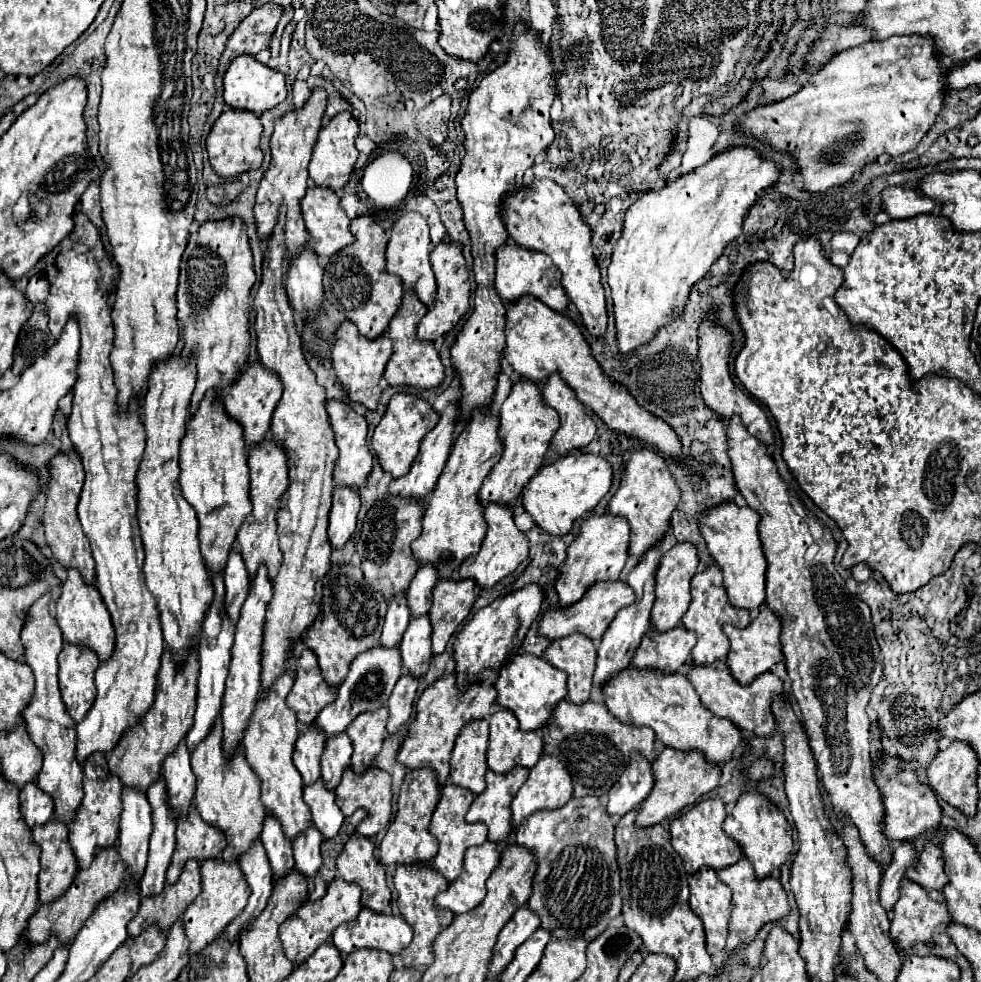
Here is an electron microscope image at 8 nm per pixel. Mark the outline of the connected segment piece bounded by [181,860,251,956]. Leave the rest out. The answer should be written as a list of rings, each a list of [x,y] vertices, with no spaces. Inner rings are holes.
[[[205,860],[201,864],[201,894],[195,898],[195,902],[185,910],[183,914],[183,928],[191,942],[189,956],[199,954],[215,936],[219,936],[225,926],[241,912],[241,908],[247,904],[251,890],[237,866],[237,862],[223,862],[223,860]]]

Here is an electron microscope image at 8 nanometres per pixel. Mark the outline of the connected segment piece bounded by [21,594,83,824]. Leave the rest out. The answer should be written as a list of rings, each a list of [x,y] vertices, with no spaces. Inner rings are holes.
[[[51,594],[39,598],[27,610],[27,622],[21,630],[21,640],[25,646],[25,662],[31,666],[35,674],[35,696],[29,702],[29,706],[23,710],[23,720],[33,744],[43,754],[43,768],[37,776],[37,786],[39,790],[51,796],[55,804],[55,820],[71,824],[75,820],[75,812],[79,810],[83,798],[83,790],[81,790],[83,770],[75,760],[75,722],[65,710],[57,684],[57,656],[63,648],[63,636],[51,614],[49,604],[51,604]]]

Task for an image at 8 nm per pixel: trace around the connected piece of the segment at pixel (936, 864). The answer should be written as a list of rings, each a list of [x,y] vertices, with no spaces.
[[[925,844],[923,850],[917,852],[915,866],[907,868],[905,876],[927,890],[941,890],[947,884],[941,850],[935,844]]]

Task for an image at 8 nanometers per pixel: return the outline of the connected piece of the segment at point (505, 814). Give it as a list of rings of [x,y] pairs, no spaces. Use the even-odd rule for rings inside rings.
[[[515,766],[511,772],[495,774],[487,770],[487,788],[485,792],[477,794],[469,812],[465,816],[467,822],[485,822],[489,826],[487,838],[491,842],[503,842],[513,832],[511,824],[511,800],[515,798],[517,790],[527,780],[529,770],[523,766]]]

